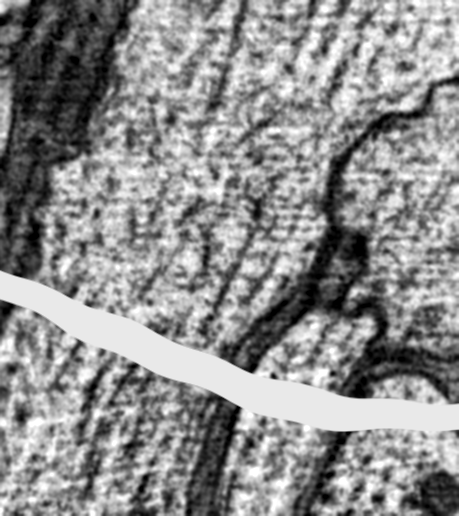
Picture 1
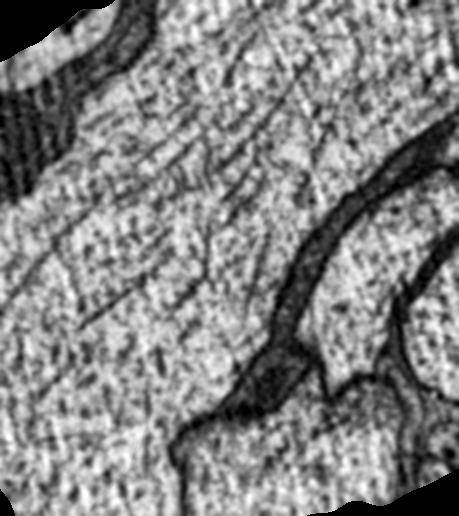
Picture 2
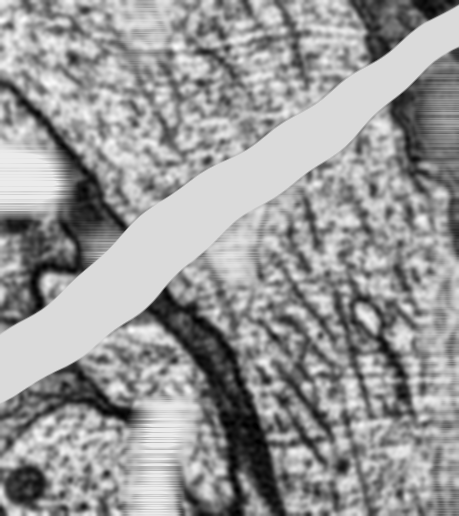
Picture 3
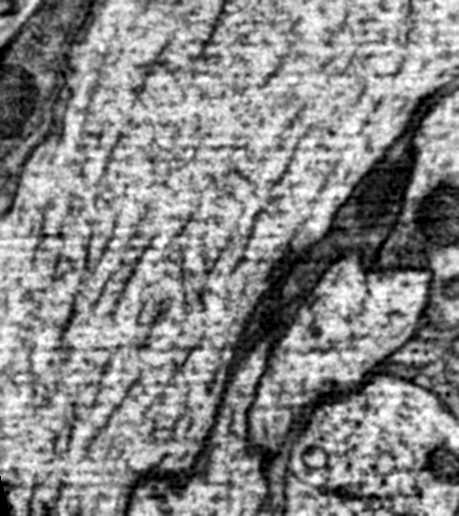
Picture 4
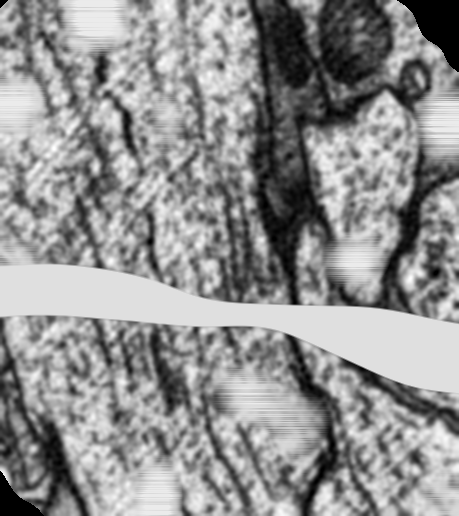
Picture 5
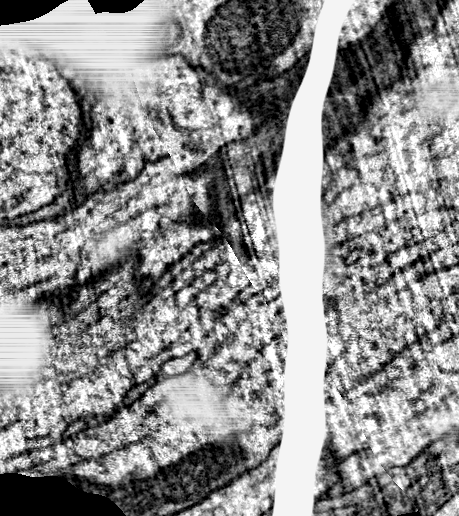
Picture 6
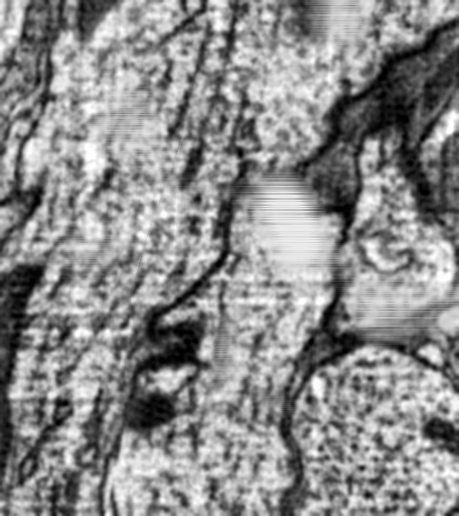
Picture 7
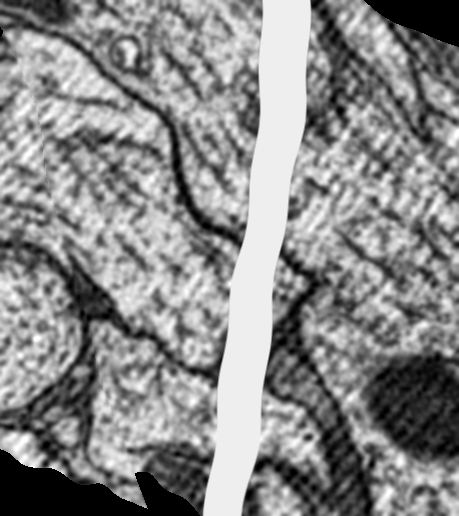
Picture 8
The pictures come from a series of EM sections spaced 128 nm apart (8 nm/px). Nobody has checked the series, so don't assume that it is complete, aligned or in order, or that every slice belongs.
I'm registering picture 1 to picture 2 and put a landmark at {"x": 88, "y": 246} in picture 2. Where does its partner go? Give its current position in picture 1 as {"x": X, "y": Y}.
{"x": 170, "y": 115}

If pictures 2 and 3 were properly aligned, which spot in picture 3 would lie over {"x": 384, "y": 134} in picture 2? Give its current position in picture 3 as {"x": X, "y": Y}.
{"x": 305, "y": 498}

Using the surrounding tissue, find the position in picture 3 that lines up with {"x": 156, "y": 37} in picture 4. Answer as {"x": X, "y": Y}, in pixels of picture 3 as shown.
{"x": 289, "y": 16}

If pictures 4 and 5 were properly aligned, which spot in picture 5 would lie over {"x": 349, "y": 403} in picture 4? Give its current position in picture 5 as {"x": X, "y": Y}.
{"x": 424, "y": 238}

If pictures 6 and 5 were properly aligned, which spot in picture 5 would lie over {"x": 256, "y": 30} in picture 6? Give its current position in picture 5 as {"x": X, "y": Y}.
{"x": 350, "y": 23}

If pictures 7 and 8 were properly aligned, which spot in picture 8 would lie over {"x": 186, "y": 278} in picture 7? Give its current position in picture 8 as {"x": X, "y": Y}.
{"x": 192, "y": 183}

